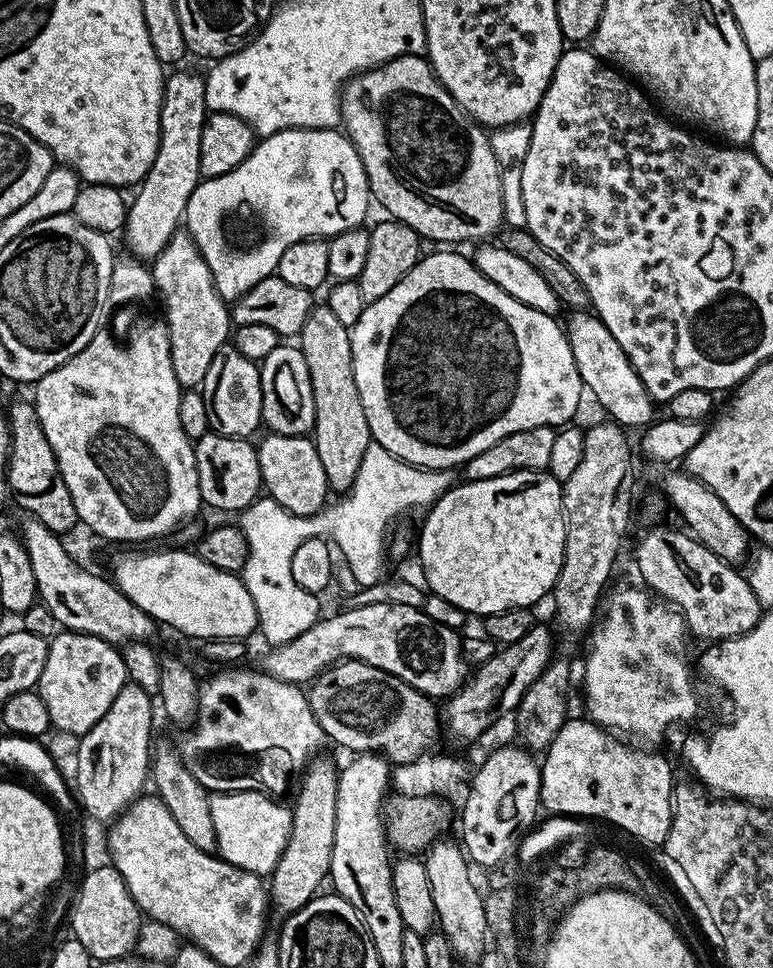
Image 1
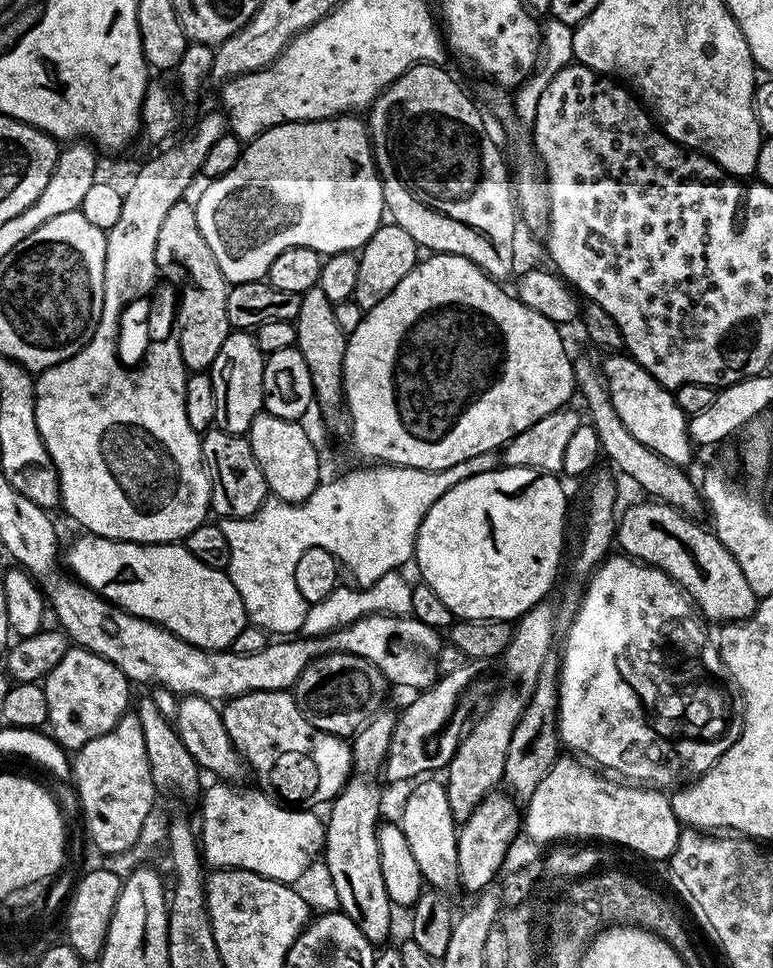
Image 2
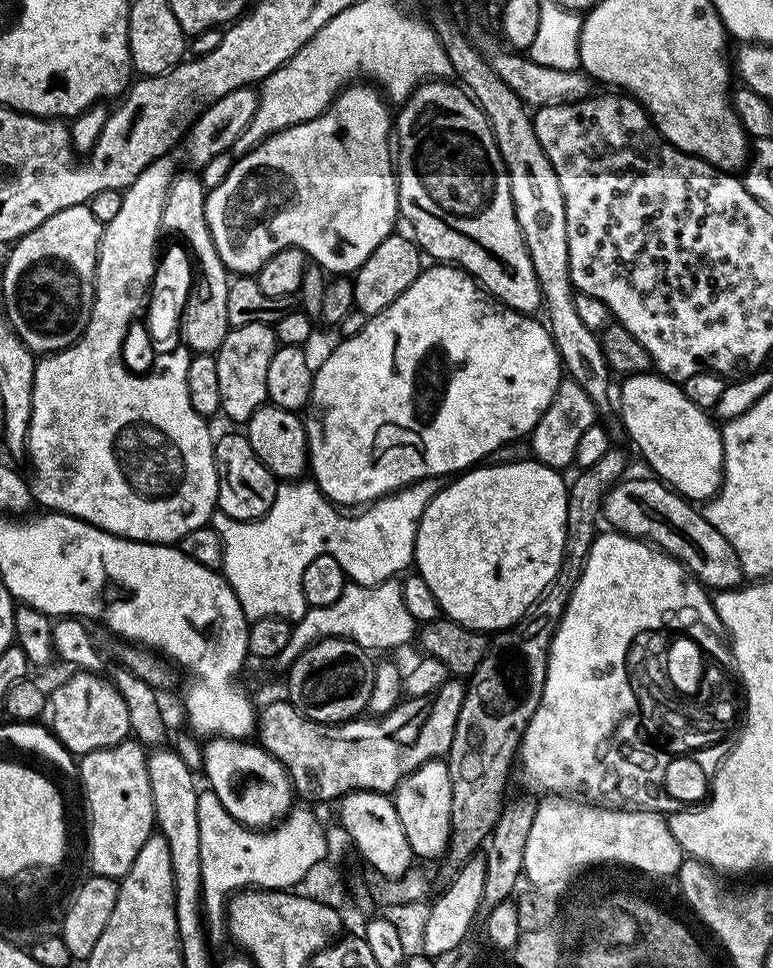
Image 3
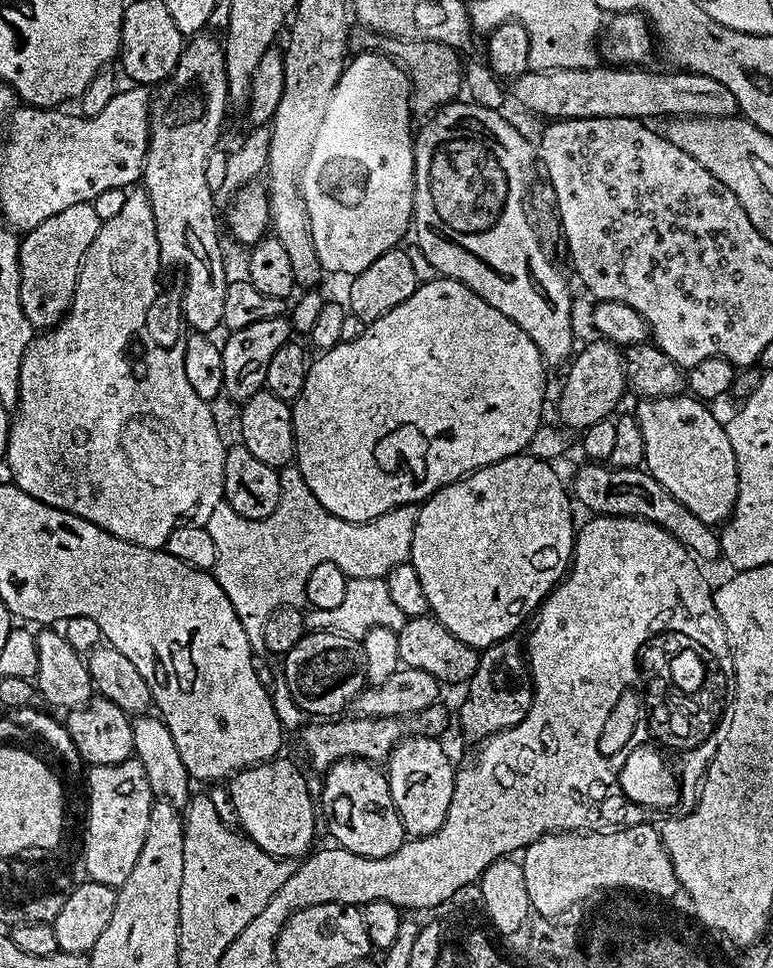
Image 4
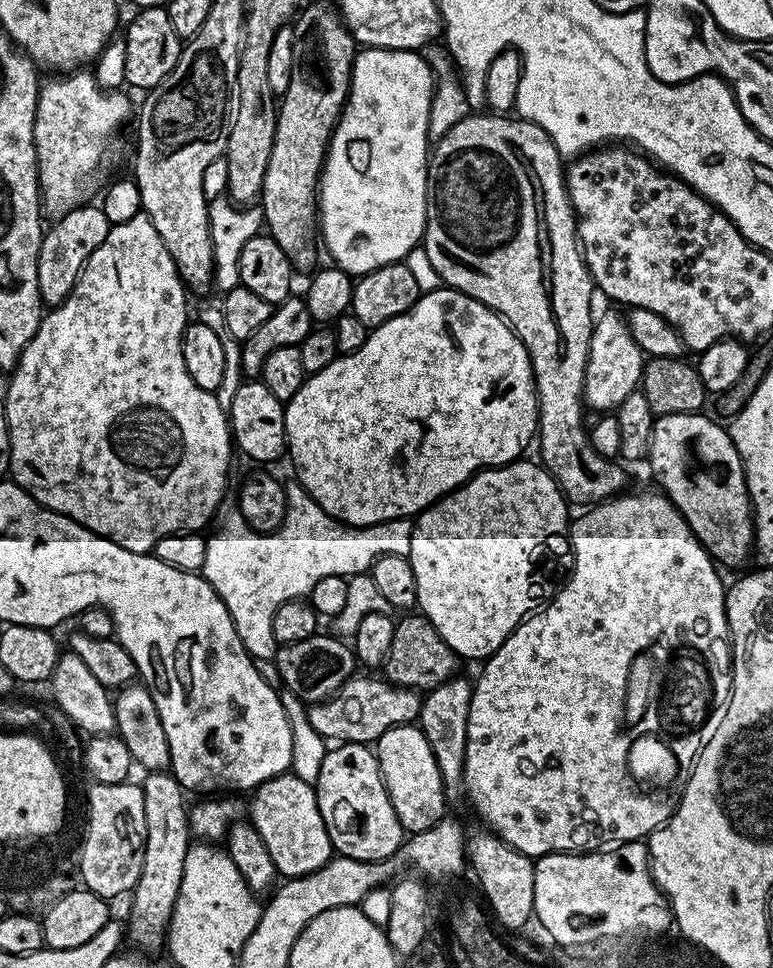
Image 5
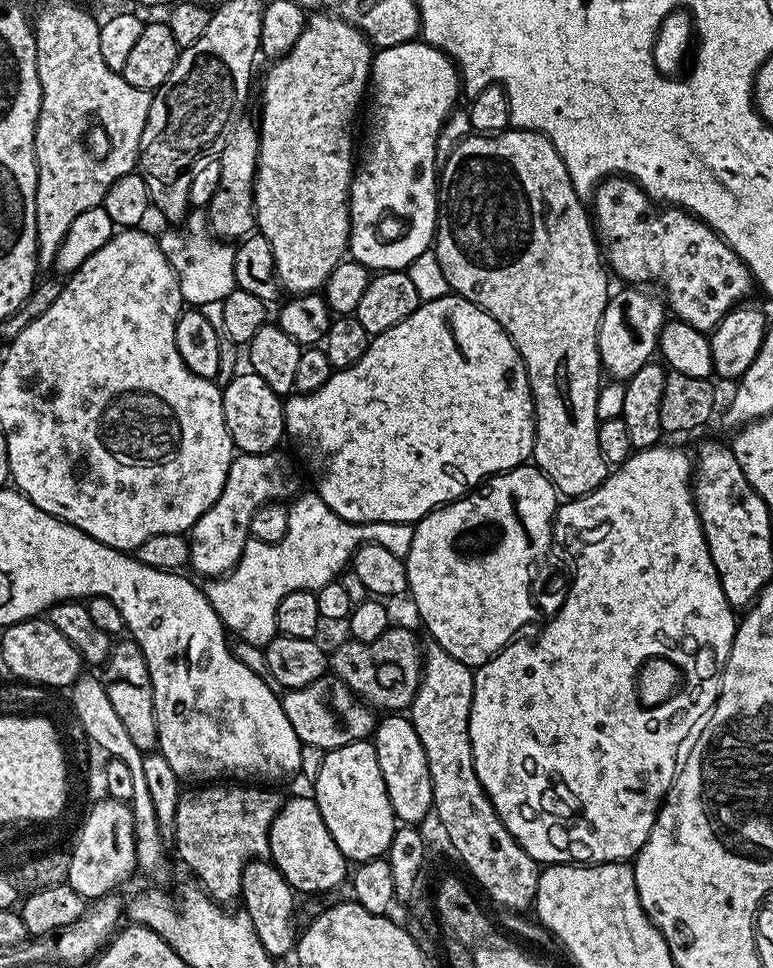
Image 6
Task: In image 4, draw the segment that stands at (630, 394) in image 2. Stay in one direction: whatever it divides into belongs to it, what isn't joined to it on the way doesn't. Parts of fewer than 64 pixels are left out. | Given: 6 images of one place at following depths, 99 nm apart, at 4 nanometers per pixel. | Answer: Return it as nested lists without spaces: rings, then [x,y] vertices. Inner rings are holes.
[[[691,394],[654,398],[653,400],[641,399],[639,403],[640,405],[634,409],[634,415],[638,426],[642,426],[642,438],[646,441],[643,467],[675,500],[682,502],[682,506],[686,506],[690,514],[702,518],[702,522],[707,524],[723,525],[735,509],[739,472],[734,450],[731,449],[722,420],[719,420],[708,409],[711,407],[705,401],[698,400]]]

